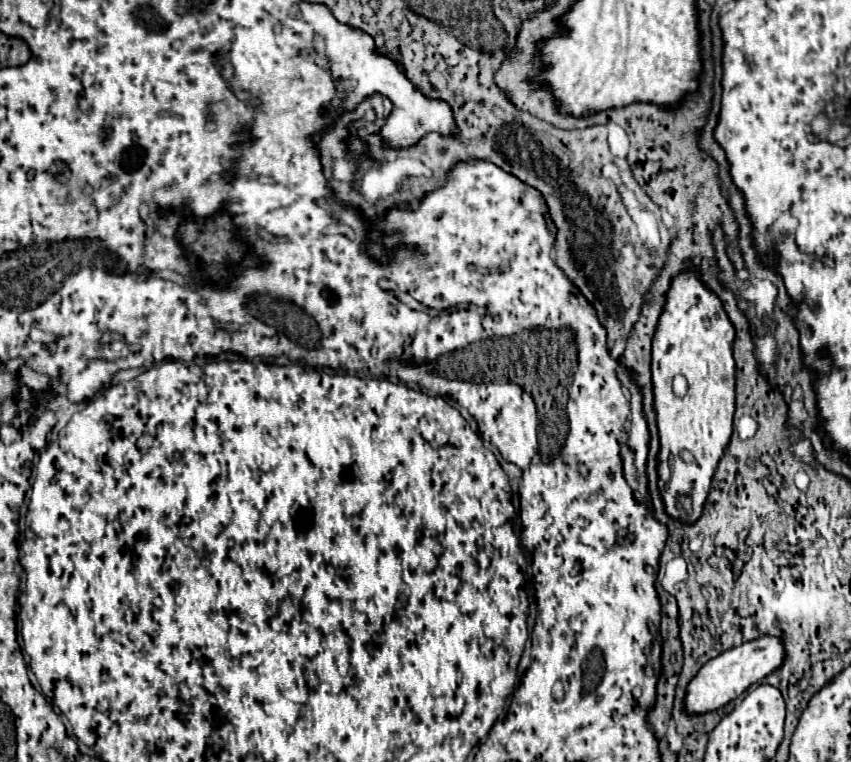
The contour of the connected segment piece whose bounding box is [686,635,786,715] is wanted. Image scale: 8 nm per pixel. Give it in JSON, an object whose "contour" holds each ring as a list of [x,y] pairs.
{"contour":[[[762,635],[754,641],[742,643],[738,647],[732,647],[724,653],[720,653],[716,659],[710,659],[700,673],[690,681],[686,689],[686,711],[688,713],[708,713],[724,707],[728,701],[742,695],[750,685],[762,681],[772,671],[780,669],[784,663],[784,643],[782,639],[776,639],[772,635]]]}

